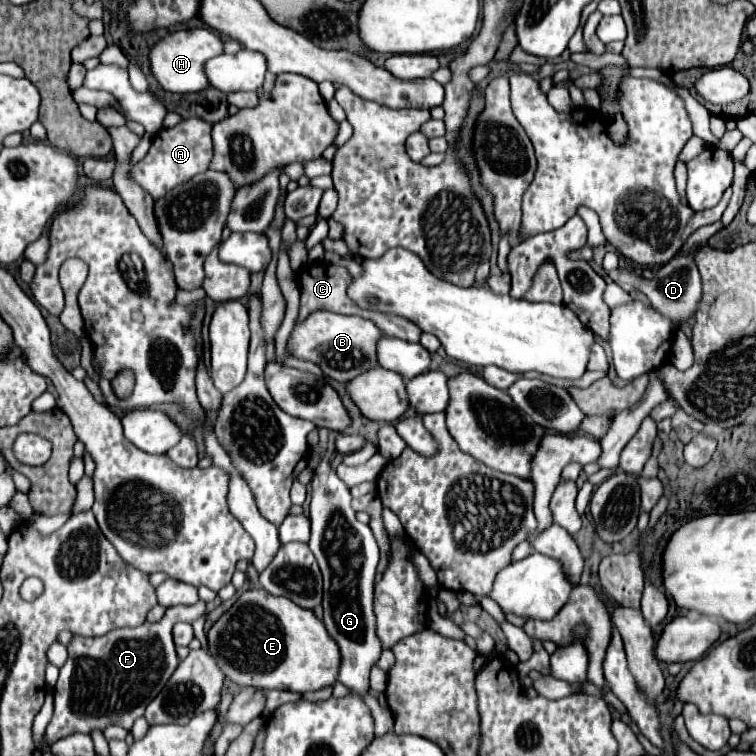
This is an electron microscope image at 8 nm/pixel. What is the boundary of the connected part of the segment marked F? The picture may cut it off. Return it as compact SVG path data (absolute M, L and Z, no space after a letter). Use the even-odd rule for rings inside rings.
M199 600L193 606L167 608L165 616L155 624L145 622L135 628L117 628L117 630L111 630L111 632L107 632L103 636L95 636L95 638L93 636L73 636L73 640L67 644L69 656L67 656L65 664L61 666L61 674L59 674L59 680L55 686L55 712L45 730L47 742L53 744L53 742L57 742L65 736L77 734L77 732L89 734L95 728L105 730L105 726L109 726L109 724L119 724L125 730L129 730L133 726L133 722L139 716L143 716L147 704L163 690L163 686L167 684L167 680L171 678L171 674L175 672L175 668L179 664L171 628L177 622L193 622L197 616L203 616L203 614L205 614L205 602Z

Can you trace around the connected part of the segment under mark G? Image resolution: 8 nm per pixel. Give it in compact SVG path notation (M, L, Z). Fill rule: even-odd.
M323 460L313 472L309 510L309 548L323 572L323 622L333 640L339 644L343 656L339 682L353 694L365 698L369 692L369 670L381 654L381 642L375 636L373 616L373 580L379 562L379 546L373 530L367 524L357 522L355 510L351 508L349 488L327 460Z

